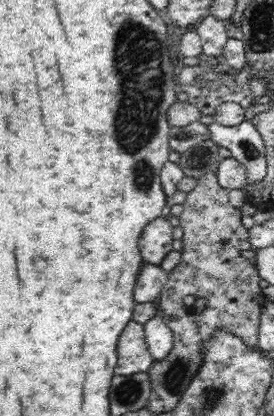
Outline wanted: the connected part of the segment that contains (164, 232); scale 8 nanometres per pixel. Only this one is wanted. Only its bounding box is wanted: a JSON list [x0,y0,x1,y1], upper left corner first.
[139,215,173,265]

